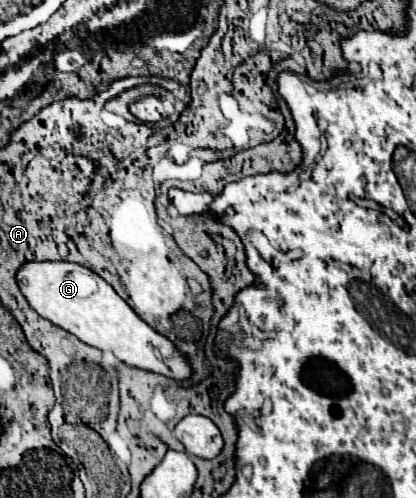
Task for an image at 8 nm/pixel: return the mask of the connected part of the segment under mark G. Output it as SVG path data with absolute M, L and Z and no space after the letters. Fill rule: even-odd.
M34 261L26 263L18 271L16 279L20 283L20 291L38 315L76 335L82 343L100 351L110 351L116 359L130 367L160 373L174 381L186 381L192 377L194 371L186 355L168 337L144 323L134 309L92 269L68 261Z

